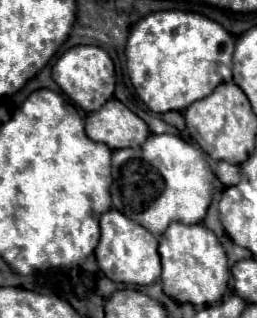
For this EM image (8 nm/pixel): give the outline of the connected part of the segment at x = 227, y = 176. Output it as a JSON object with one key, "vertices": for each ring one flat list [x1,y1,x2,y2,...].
{"vertices":[[218,161,218,167,216,167,216,177,222,185,230,187,230,185,236,185,240,181,240,167,238,165,232,165,232,163,226,163,226,161]]}

